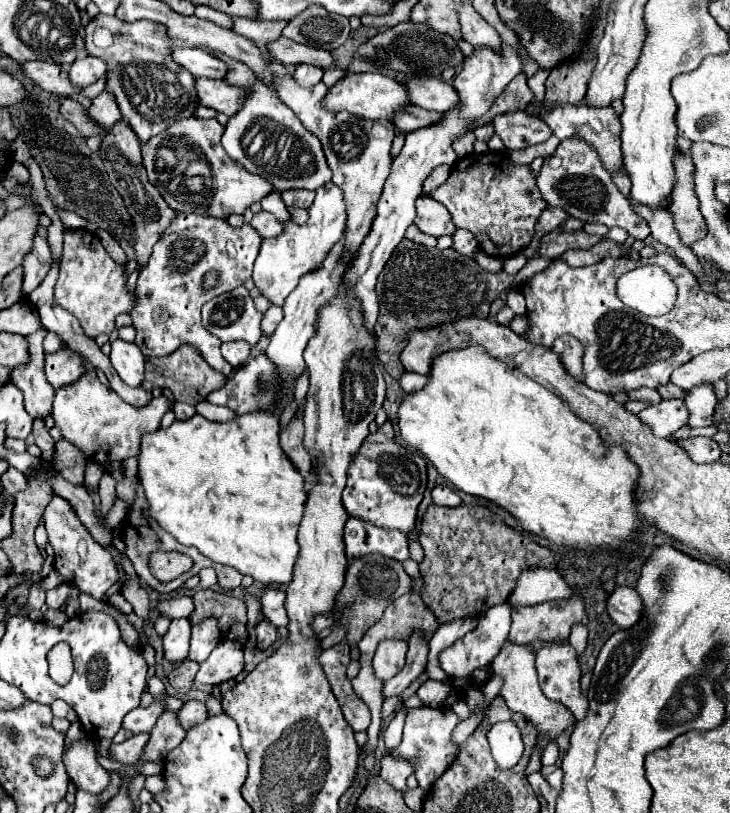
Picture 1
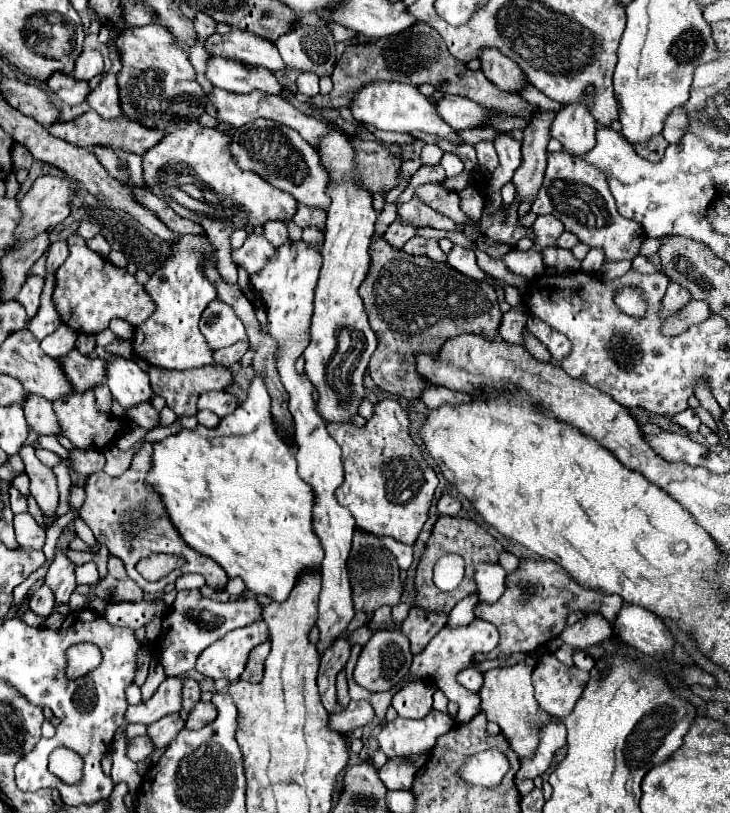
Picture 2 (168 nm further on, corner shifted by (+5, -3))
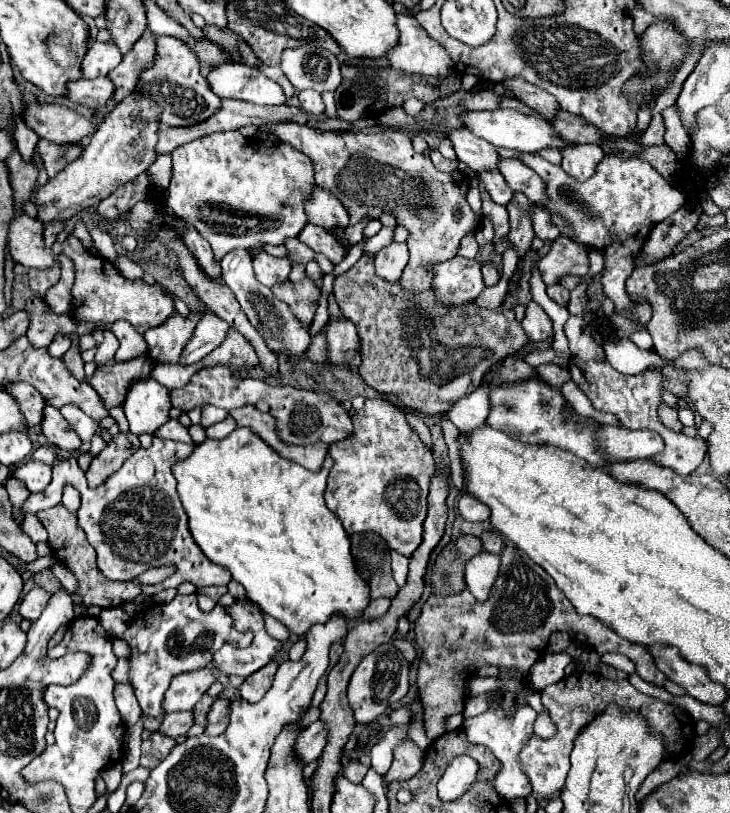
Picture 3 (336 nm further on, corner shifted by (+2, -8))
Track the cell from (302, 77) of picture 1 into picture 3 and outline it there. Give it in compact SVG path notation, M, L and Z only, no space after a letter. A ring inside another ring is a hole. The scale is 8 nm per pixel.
M303 90L299 92L299 102L301 102L301 108L311 114L311 116L321 116L325 112L325 104L323 104L323 98L319 92L313 92L313 90Z

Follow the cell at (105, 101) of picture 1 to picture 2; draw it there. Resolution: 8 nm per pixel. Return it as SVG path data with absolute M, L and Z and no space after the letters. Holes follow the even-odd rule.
M116 75L104 77L104 81L100 81L100 85L88 95L86 103L90 105L90 109L102 115L102 119L116 119L122 113L120 103L118 103Z

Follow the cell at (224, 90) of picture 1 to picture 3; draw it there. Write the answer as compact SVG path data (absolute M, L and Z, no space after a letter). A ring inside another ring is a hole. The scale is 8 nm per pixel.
M273 122L265 126L267 130L273 130L275 136L283 142L293 144L293 148L301 150L315 162L315 184L319 188L327 188L327 192L333 192L349 212L351 224L357 224L361 220L377 220L383 212L393 214L397 220L397 226L403 226L409 230L409 262L401 276L401 288L405 292L423 292L425 288L431 288L431 274L423 268L431 262L445 262L457 254L459 242L463 236L467 236L471 230L479 228L477 214L471 210L467 202L467 190L469 190L469 176L463 172L439 172L431 158L425 154L417 154L411 146L411 138L403 130L393 128L381 128L377 132L361 132L361 130L339 130L339 132L321 132L313 130L305 124L295 122Z

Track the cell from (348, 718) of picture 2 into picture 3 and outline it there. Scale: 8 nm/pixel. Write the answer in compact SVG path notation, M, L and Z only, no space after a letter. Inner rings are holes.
M321 720L309 724L297 738L297 744L293 746L293 754L297 756L297 760L301 764L311 764L313 760L317 760L323 752L323 746L327 742L325 738L325 724Z

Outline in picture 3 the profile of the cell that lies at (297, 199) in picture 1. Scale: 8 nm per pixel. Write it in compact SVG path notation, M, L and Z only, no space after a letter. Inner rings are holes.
M307 224L307 228L299 234L299 240L303 244L307 244L311 250L327 256L333 264L339 264L347 254L347 252L341 252L341 244L337 244L337 238L333 234L325 232L323 228L317 228L313 224Z

